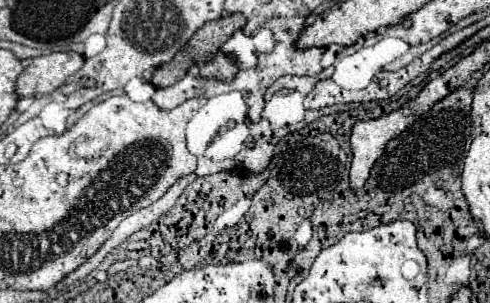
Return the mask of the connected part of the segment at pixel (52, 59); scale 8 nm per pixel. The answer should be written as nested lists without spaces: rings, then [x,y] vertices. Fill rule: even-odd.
[[[54,52],[24,62],[24,70],[16,80],[16,96],[40,96],[56,90],[62,82],[78,72],[84,58],[76,52]]]

